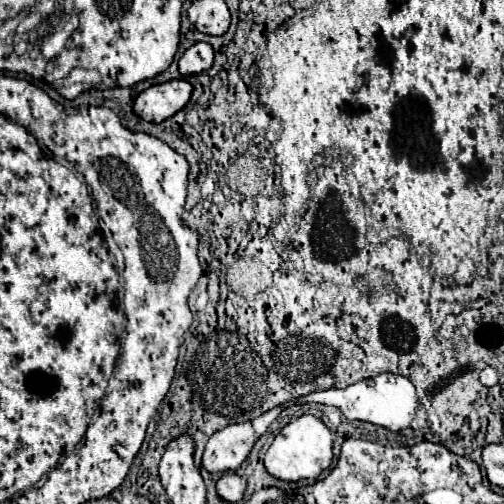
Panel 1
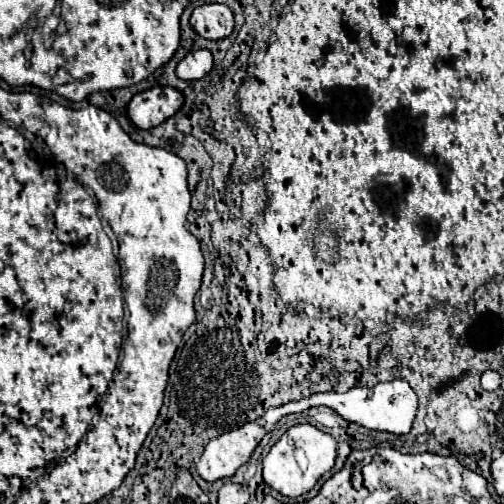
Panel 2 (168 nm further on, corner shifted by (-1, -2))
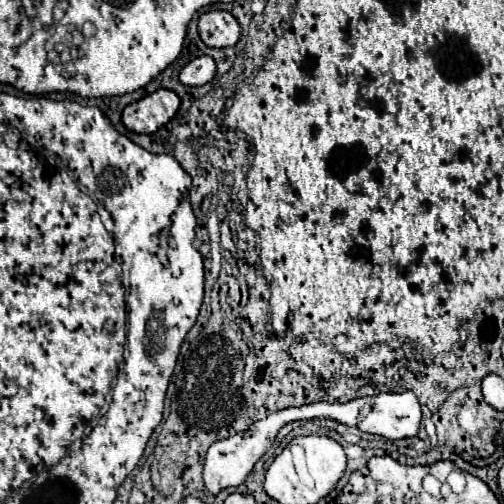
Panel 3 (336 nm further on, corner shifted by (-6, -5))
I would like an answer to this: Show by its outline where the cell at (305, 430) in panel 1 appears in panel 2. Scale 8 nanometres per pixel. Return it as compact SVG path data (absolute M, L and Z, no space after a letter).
M295 425L291 427L267 453L267 457L263 459L263 481L265 485L269 485L271 489L279 491L285 497L299 497L307 491L313 489L313 485L327 473L333 469L335 465L335 451L337 443L331 435L319 431L313 425Z

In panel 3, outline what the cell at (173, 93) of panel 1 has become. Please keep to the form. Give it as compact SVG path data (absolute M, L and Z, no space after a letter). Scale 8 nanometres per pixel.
M156 90L142 100L130 104L122 112L122 122L128 130L138 134L152 134L156 128L168 124L180 108L180 98L172 90Z

